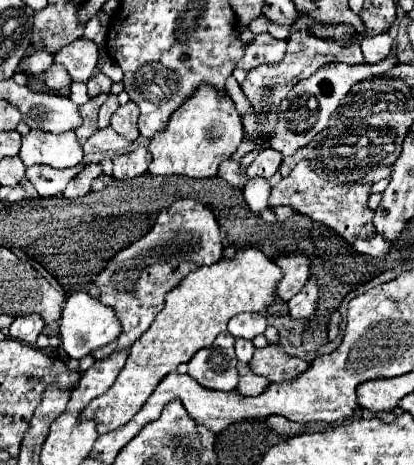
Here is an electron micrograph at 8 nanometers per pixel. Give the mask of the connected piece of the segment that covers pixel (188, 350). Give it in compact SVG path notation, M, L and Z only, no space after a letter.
M243 249L243 251L235 253L233 259L223 259L219 263L209 265L209 267L199 267L199 271L193 271L191 275L187 275L183 279L183 283L179 287L175 287L165 297L165 307L155 317L151 327L133 343L133 347L129 351L129 357L127 357L127 363L121 369L121 373L115 379L115 383L111 385L111 389L105 391L103 395L95 397L85 407L83 417L93 419L97 423L99 435L109 433L109 431L125 425L141 409L141 405L149 399L149 395L153 393L155 385L169 371L175 371L179 363L187 363L195 355L195 351L211 345L215 341L215 337L227 329L227 321L233 315L245 313L245 311L263 311L275 299L275 289L277 289L277 283L279 283L281 277L283 277L281 269L273 261L269 261L259 249Z

